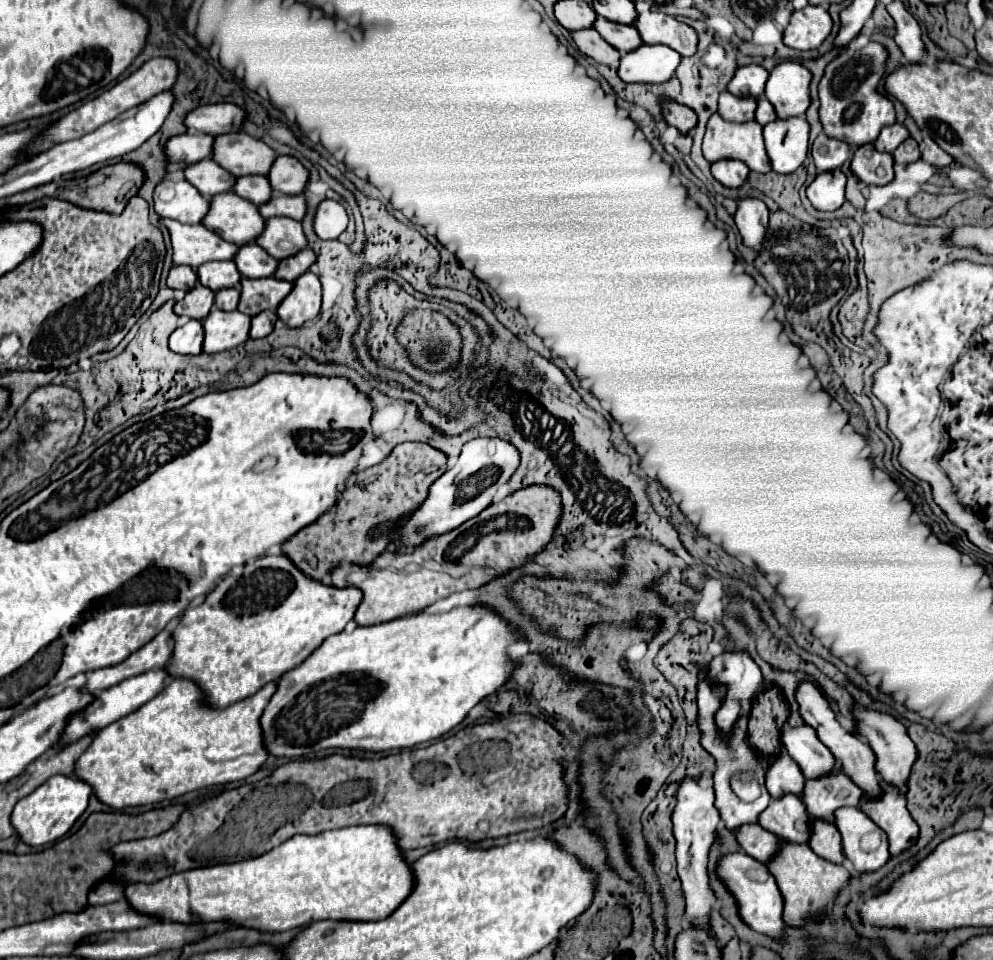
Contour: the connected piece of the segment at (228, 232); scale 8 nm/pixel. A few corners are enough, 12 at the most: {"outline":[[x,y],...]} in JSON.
{"outline":[[235,192],[209,202],[205,228],[237,246],[253,242],[265,220]]}

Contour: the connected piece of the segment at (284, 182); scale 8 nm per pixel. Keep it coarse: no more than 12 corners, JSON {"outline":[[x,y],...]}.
{"outline":[[277,156],[267,176],[277,194],[303,194],[309,172]]}

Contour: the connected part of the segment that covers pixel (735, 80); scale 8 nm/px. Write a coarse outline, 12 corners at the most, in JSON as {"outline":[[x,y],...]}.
{"outline":[[759,64],[737,68],[727,92],[759,98],[767,70]]}

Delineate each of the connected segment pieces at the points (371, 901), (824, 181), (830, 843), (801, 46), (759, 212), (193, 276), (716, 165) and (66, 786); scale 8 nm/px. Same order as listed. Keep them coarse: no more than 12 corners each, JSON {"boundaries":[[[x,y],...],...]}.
{"boundaries":[[[387,826],[125,886],[161,922],[285,932],[387,918],[413,870]],[[817,174],[807,198],[833,212],[845,202],[845,174]],[[811,820],[809,848],[843,864],[841,836],[831,822]],[[825,6],[791,14],[783,42],[813,50],[833,22]],[[741,200],[735,214],[743,244],[757,254],[769,232],[761,200]],[[173,266],[167,276],[169,288],[191,290],[197,272],[189,266]],[[739,160],[711,164],[711,174],[725,188],[741,188],[749,168]],[[53,776],[17,802],[15,832],[51,844],[85,812],[91,788]]]}

